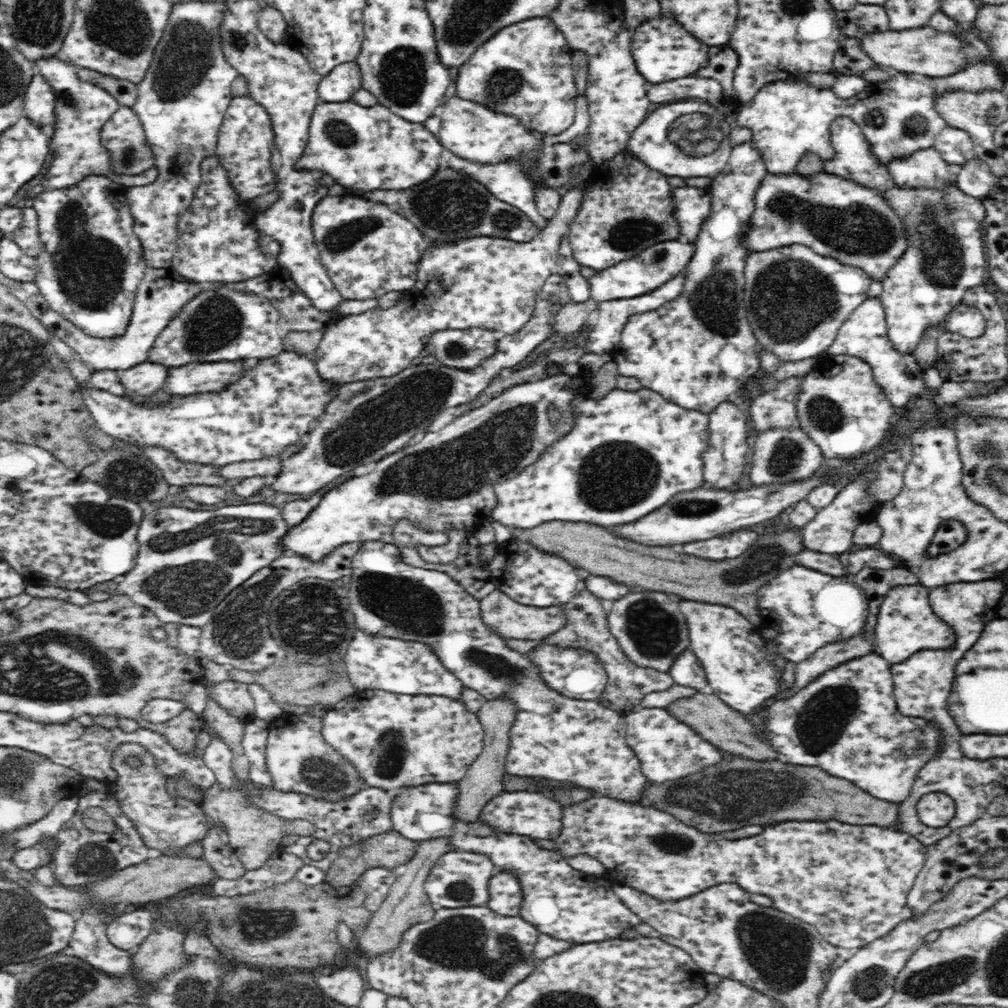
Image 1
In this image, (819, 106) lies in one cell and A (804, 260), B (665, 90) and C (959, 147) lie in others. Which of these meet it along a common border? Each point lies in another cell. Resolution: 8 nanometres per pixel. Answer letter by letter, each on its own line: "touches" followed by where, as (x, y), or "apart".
A: apart
B: touches (737, 114)
C: touches (937, 134)

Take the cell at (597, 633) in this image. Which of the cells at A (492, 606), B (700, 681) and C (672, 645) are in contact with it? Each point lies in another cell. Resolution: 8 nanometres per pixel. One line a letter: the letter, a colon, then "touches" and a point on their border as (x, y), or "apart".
A: touches (558, 629)
B: touches (671, 677)
C: touches (625, 652)

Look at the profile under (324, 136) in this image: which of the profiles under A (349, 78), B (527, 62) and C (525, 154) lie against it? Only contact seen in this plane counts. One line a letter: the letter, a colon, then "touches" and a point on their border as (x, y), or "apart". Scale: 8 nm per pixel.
A: touches (334, 101)
B: apart
C: touches (441, 144)

